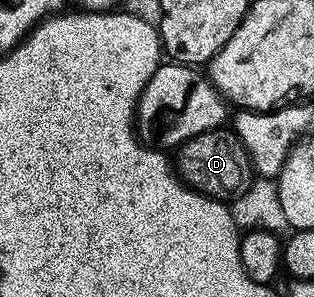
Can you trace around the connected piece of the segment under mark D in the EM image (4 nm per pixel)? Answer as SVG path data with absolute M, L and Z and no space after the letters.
M227 126L215 127L213 131L198 133L198 137L190 137L185 143L180 144L175 155L174 167L181 180L193 191L201 191L203 195L208 195L212 199L236 200L246 193L253 183L252 159L246 153L236 132Z

